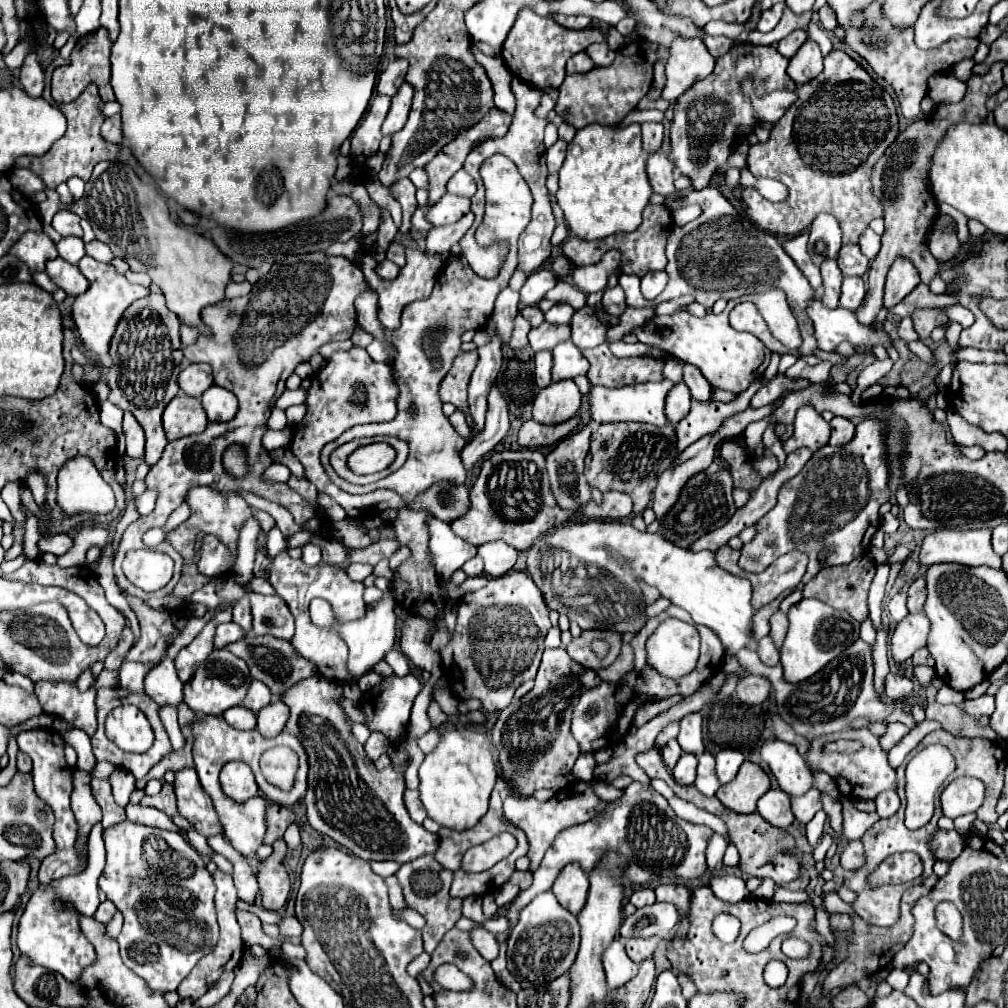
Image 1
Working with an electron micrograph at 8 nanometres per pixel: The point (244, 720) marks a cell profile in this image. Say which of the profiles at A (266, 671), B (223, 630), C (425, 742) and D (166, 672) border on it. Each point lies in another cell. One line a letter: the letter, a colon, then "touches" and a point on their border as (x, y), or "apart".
A: apart
B: apart
C: apart
D: apart

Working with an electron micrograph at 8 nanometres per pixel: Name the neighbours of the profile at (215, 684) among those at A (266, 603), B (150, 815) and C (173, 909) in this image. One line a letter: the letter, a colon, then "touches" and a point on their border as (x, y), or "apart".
A: apart
B: apart
C: apart

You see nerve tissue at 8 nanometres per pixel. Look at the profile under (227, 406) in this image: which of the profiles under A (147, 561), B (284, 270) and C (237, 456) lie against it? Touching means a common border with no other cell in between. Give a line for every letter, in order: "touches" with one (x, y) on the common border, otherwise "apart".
A: apart
B: touches (237, 401)
C: apart

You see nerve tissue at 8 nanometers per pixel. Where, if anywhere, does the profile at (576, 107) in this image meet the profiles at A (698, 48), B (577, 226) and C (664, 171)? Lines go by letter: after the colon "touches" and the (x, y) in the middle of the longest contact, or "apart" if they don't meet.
A: touches (668, 53)
B: touches (598, 123)
C: apart

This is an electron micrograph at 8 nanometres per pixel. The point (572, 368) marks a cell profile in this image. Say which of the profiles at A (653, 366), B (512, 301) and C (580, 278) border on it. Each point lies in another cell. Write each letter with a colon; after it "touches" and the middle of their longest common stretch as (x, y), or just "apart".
A: touches (586, 360)
B: apart
C: apart

